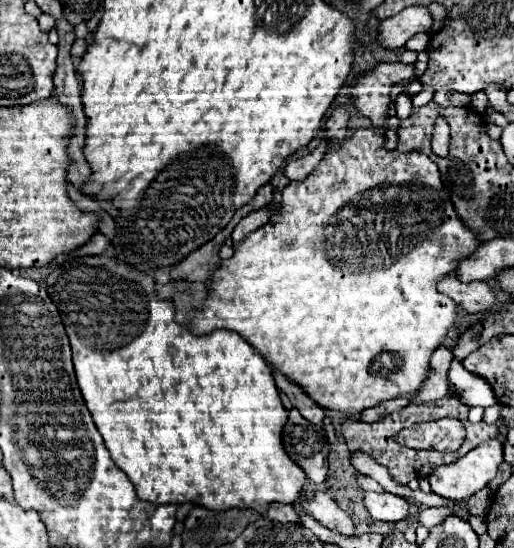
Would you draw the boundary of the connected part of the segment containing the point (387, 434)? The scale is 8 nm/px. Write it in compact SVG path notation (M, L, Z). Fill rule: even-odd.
M444 397L436 403L428 403L428 405L414 405L410 403L402 413L396 413L396 415L388 415L376 423L364 423L364 421L344 421L342 425L342 431L344 431L344 437L348 441L348 449L350 453L368 453L378 465L384 465L392 479L400 485L406 485L410 479L422 479L422 477L428 477L430 471L436 467L436 465L444 465L444 463L452 463L456 459L460 459L462 455L466 455L468 451L472 451L474 447L478 447L480 443L488 441L488 439L494 439L496 433L498 433L498 427L496 425L488 425L488 423L470 423L468 421L468 407L460 403L460 399L456 397ZM442 417L456 417L460 419L464 425L466 425L466 443L456 451L456 453L440 453L440 451L412 451L412 449L406 449L406 447L400 447L396 441L394 441L394 435L402 431L402 427L412 427L414 423L420 423L420 421L436 421L436 419L442 419Z

